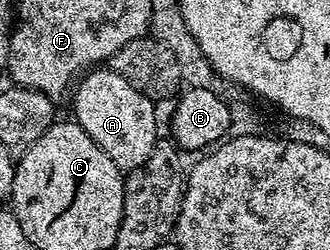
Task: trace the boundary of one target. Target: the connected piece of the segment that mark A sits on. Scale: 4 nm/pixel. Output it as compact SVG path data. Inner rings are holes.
M95 67L77 82L73 93L73 120L123 174L131 173L152 155L160 141L158 113L154 110L157 108L155 102L142 95L127 79L109 67Z

